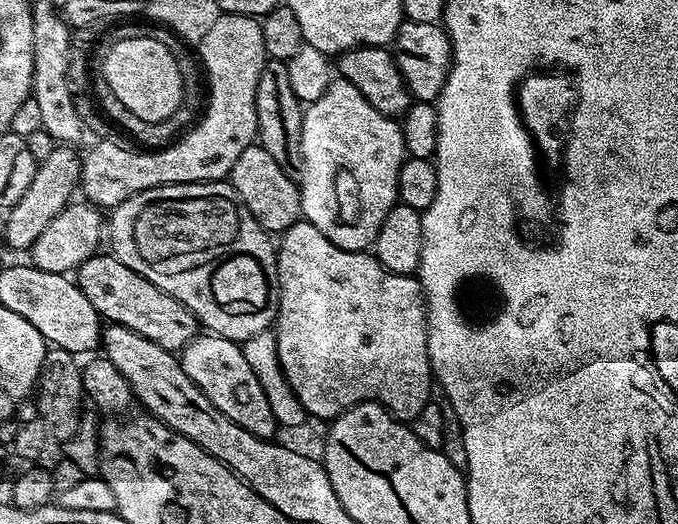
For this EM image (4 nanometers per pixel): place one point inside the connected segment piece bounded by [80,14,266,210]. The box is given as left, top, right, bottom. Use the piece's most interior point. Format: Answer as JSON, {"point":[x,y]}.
{"point":[232,51]}

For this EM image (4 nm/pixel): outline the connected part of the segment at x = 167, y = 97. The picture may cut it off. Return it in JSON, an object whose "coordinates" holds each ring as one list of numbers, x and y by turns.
{"coordinates":[[128,36,120,40,104,56,102,71,114,98,150,126,168,120,176,112,184,96,184,80,176,56,160,40,152,36]]}

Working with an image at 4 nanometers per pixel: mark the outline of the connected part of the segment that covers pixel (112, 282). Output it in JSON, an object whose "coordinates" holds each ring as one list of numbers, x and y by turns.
{"coordinates":[[107,255,92,256,82,262,74,273,76,285,82,294,86,294,90,306,94,306,101,321,126,327,173,354,187,348,198,336,196,314,180,300,142,278,142,274,130,270,130,266,117,260,115,255]]}

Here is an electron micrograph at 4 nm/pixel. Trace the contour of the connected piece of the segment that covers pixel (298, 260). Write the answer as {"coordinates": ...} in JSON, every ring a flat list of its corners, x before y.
{"coordinates":[[303,218,290,225,279,237,276,249,276,289,284,288,284,320,274,321,274,335,276,338,277,358,284,356,280,363,281,370,288,370,284,373,292,388,293,394,298,395,301,406,309,417,321,416,325,422,331,421,340,415,341,412,352,407,353,404,365,402,379,402,401,422,412,422,421,410,428,404,433,395,432,384,434,385,434,373,432,362,428,359,428,313,424,299,424,289,421,288,419,279,415,275,403,276,397,272,390,272,387,268,380,267,379,260,371,251,351,252,342,250,318,230,318,226,310,225,310,221]]}

